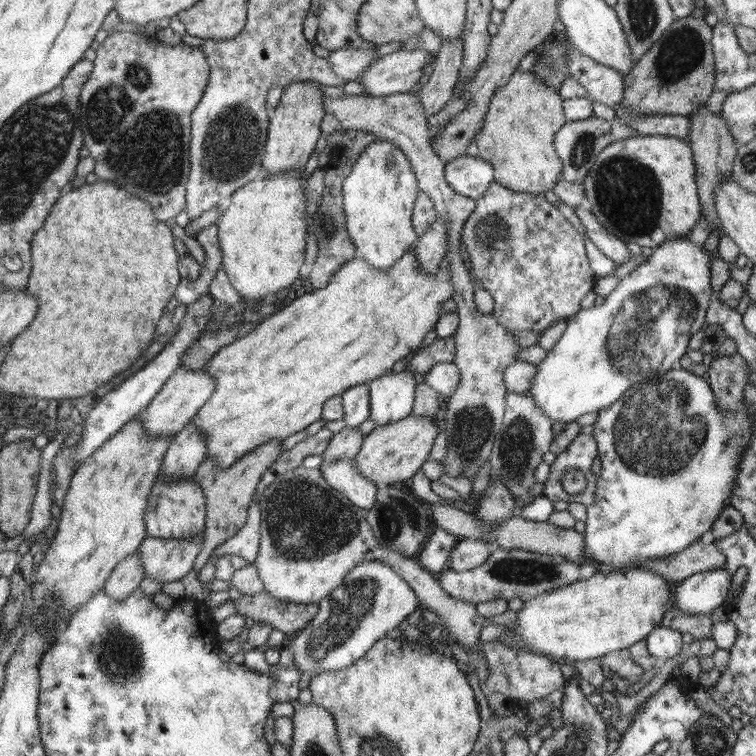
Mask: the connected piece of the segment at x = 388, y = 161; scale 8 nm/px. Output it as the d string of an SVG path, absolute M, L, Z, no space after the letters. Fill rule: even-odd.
M377 139L361 153L342 185L346 228L358 256L378 270L388 270L417 244L412 213L419 184L408 158L394 143Z

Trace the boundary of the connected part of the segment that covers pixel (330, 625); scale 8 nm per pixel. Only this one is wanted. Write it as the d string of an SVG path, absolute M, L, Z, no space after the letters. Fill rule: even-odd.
M368 560L362 562L358 566L355 566L342 581L340 586L337 586L332 592L325 596L319 602L319 611L316 613L316 616L306 625L301 631L299 631L296 639L291 642L290 649L292 651L294 657L294 664L298 669L301 670L301 674L303 672L312 672L312 677L315 676L317 672L322 671L337 671L350 666L353 662L356 662L359 658L362 658L368 650L372 649L374 646L374 642L377 642L379 639L385 638L386 634L390 632L390 630L394 630L394 628L398 627L403 620L406 620L409 614L412 614L416 609L421 608L420 602L415 595L415 592L410 588L410 585L403 579L400 578L399 574L396 574L394 570L392 570L387 564L381 562L381 560Z

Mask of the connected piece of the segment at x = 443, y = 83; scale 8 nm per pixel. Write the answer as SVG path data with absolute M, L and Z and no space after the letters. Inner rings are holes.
M463 34L457 39L442 41L436 54L428 83L418 92L419 101L428 117L440 112L453 96L463 61Z

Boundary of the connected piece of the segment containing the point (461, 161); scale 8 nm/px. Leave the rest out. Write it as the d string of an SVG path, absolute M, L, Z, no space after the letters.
M473 155L460 156L445 164L447 185L458 194L476 200L480 198L494 181L494 168Z

